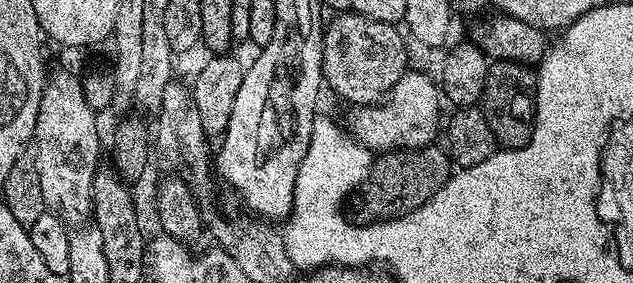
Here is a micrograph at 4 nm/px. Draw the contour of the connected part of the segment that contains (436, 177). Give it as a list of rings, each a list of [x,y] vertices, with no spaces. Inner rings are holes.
[[[443,146],[415,147],[401,151],[385,151],[375,160],[374,174],[371,176],[372,196],[364,203],[367,218],[372,221],[397,219],[430,201],[442,185],[454,174],[451,155]]]

